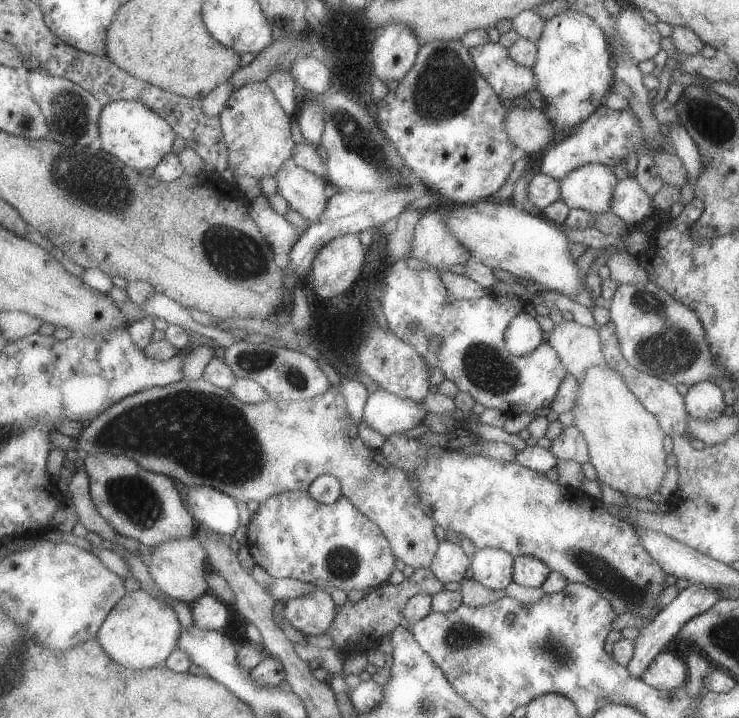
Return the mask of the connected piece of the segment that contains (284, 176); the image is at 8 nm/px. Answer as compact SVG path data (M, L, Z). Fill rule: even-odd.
M294 157L276 176L280 180L280 193L291 207L310 223L320 222L330 206L333 185L326 178L298 166Z

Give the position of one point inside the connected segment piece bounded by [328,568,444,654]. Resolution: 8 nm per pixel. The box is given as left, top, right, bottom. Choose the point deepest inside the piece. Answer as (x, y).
(360, 626)

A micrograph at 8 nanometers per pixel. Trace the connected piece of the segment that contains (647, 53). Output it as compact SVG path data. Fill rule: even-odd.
M624 5L616 16L618 38L624 44L624 52L630 54L636 63L656 56L663 38L656 25L644 19L642 11L639 7Z

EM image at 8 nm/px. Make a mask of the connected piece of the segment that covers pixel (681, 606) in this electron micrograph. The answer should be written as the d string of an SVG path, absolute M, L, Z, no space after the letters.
M691 584L686 590L681 590L666 606L662 609L650 624L643 626L640 630L640 635L634 640L635 651L632 660L625 666L630 673L630 676L642 680L642 674L648 670L650 663L655 659L657 654L666 650L668 644L673 638L676 638L678 631L688 622L692 617L698 616L700 613L706 612L709 608L712 608L716 602L722 598L720 592L704 586L704 584Z

